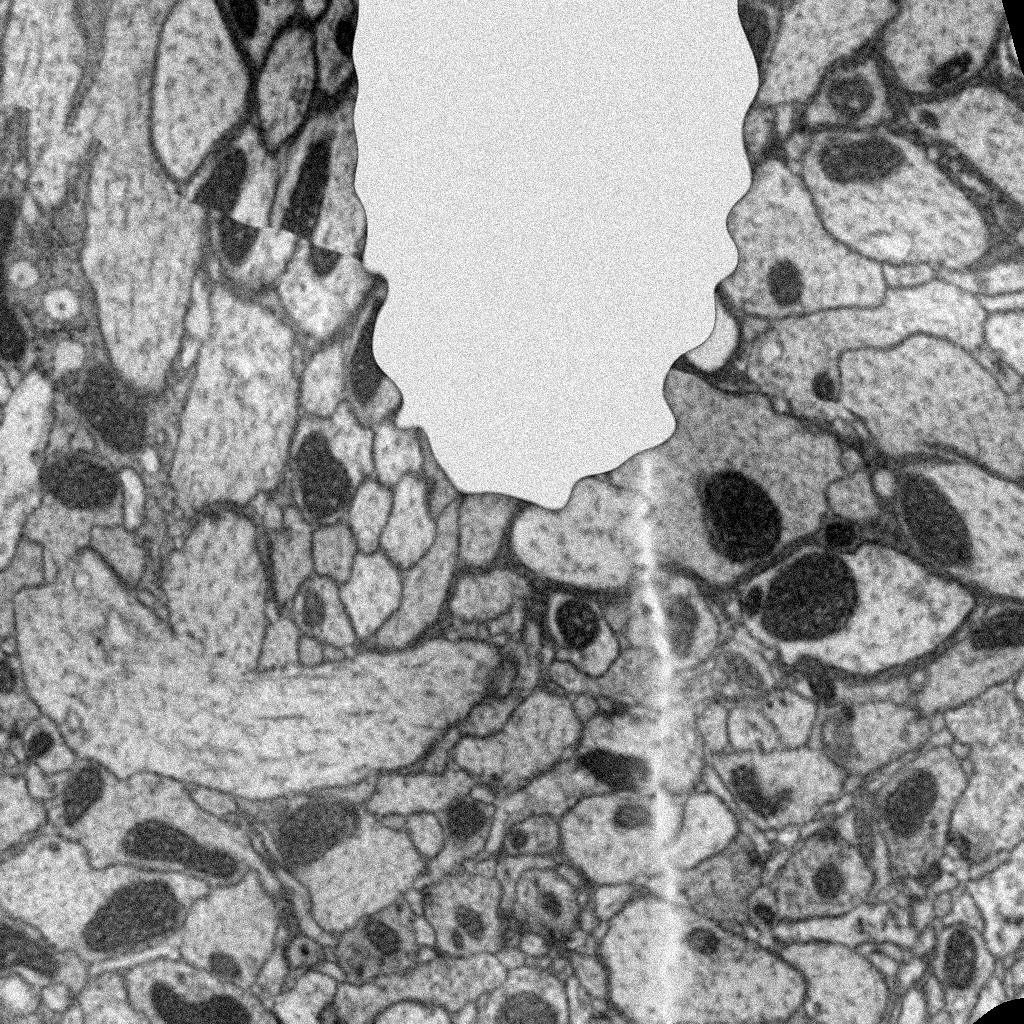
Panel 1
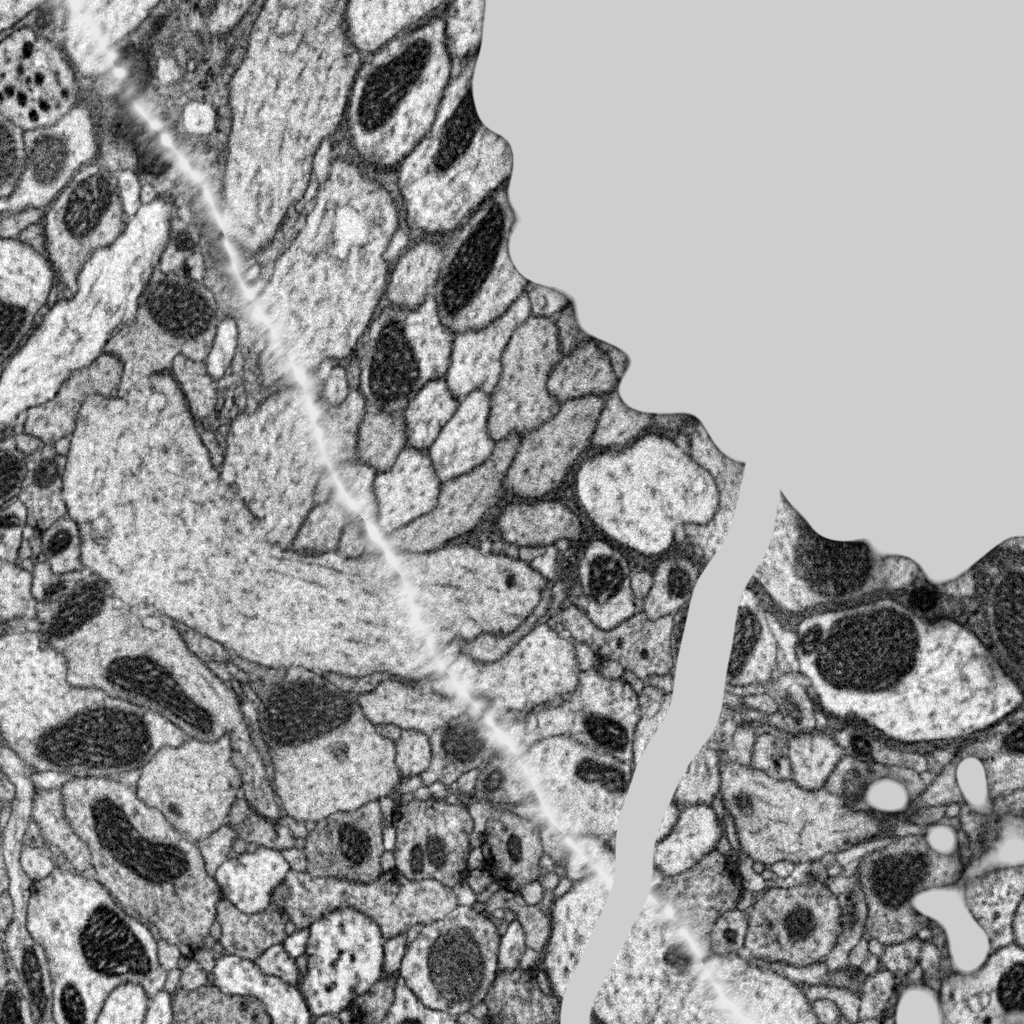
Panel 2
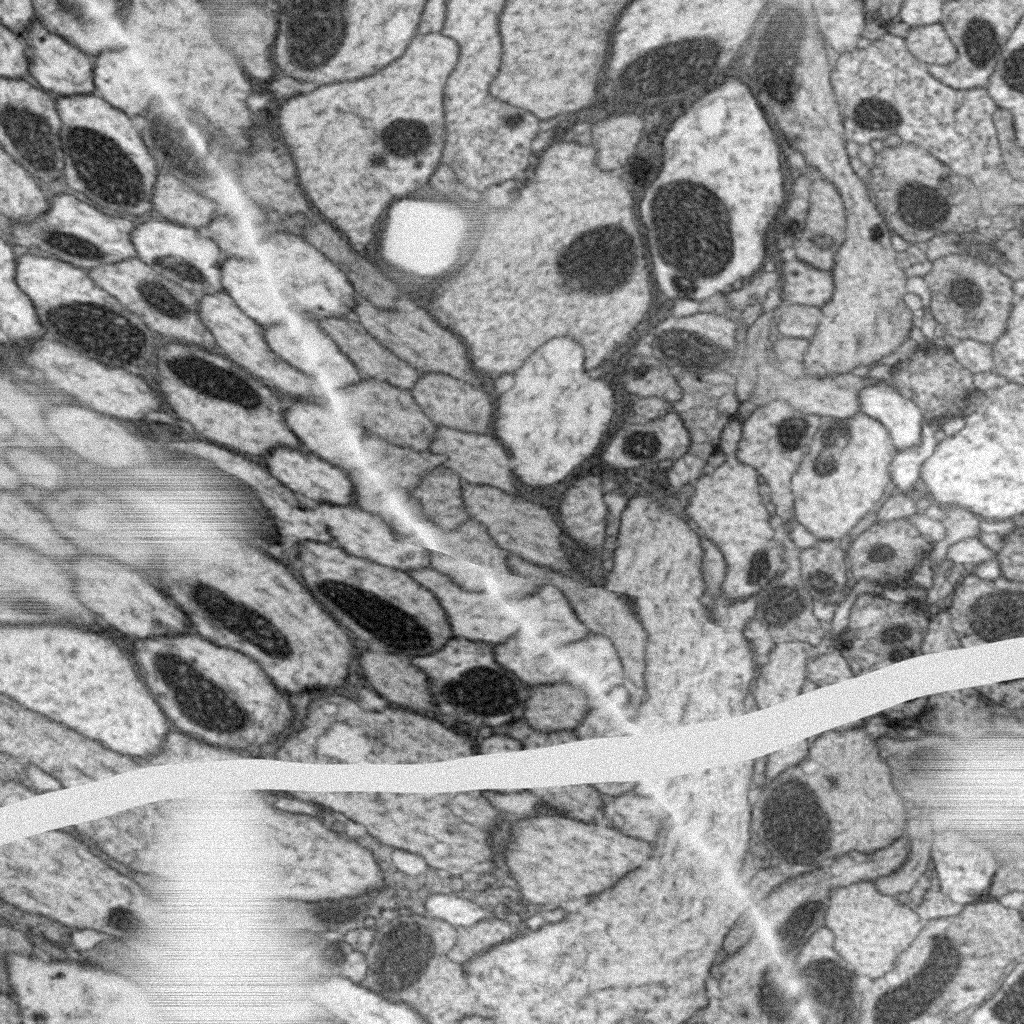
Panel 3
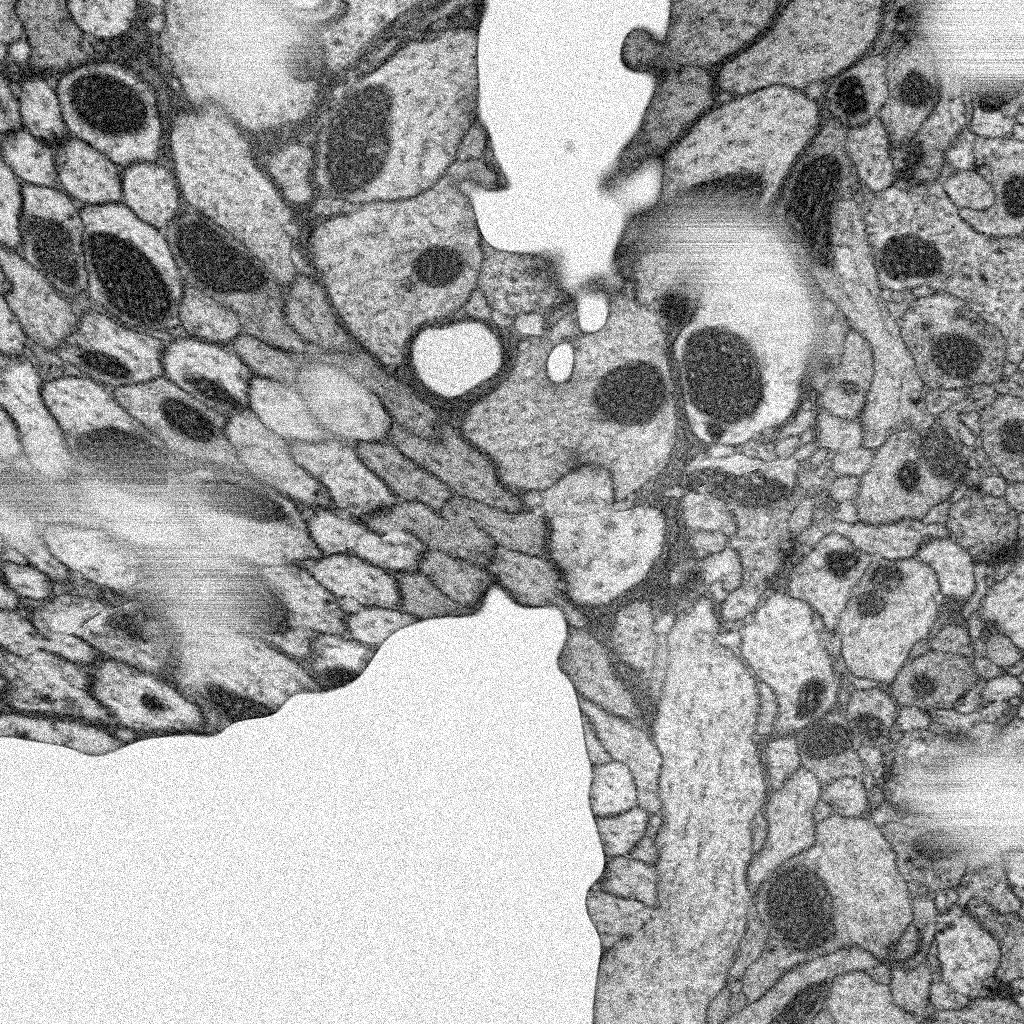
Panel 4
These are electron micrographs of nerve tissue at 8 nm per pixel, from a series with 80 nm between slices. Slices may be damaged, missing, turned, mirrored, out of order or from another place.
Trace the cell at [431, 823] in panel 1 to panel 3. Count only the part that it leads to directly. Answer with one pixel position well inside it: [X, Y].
[832, 674]

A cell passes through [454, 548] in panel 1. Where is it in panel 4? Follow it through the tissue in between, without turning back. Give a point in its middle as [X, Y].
[628, 744]

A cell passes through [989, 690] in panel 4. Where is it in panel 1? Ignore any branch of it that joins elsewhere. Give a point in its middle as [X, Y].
[577, 1000]

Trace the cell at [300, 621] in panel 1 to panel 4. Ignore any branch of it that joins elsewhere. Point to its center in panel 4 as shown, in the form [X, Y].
[619, 835]

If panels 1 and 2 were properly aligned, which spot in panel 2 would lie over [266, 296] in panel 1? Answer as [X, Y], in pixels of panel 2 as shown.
[391, 162]

